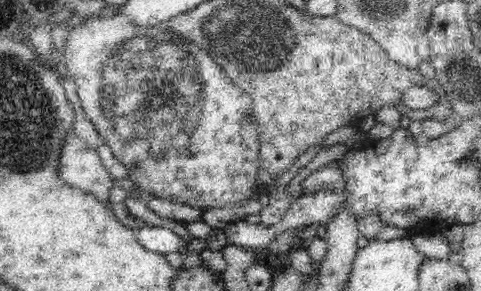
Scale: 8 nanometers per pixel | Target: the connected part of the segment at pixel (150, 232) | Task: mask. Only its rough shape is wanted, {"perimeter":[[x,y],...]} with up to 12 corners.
{"perimeter":[[159,226],[135,230],[140,244],[152,252],[201,253],[203,238],[182,239]]}

